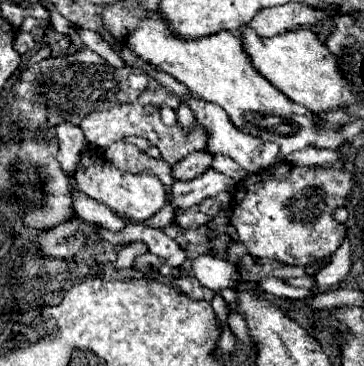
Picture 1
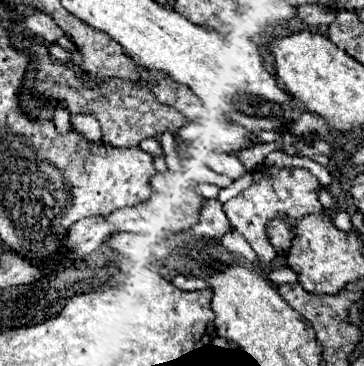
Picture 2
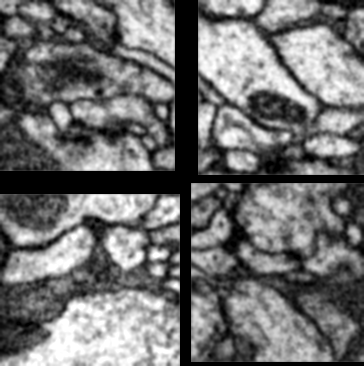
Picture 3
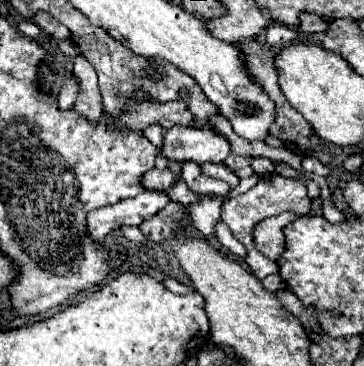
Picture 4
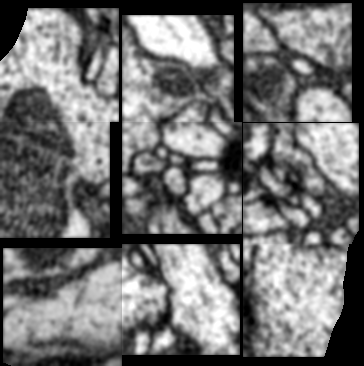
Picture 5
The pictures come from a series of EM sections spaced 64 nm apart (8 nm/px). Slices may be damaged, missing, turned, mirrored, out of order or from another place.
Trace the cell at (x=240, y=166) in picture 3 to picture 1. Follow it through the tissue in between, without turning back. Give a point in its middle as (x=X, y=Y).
(x=231, y=169)

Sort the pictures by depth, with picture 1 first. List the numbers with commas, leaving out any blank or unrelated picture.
1, 3, 2, 4, 5

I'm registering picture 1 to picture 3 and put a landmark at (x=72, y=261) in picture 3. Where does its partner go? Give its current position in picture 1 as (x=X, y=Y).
(x=75, y=250)

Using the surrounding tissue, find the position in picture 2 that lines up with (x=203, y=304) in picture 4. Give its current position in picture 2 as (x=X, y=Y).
(x=206, y=298)

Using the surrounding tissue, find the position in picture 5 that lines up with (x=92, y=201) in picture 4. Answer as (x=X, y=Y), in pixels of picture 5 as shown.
(x=78, y=172)

